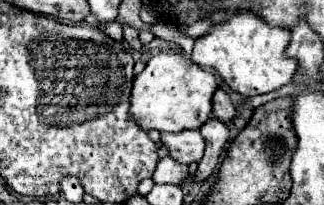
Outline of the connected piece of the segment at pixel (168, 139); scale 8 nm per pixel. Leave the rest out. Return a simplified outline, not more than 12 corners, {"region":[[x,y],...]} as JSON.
{"region":[[199,129],[161,133],[169,157],[185,165],[199,161],[205,139]]}

